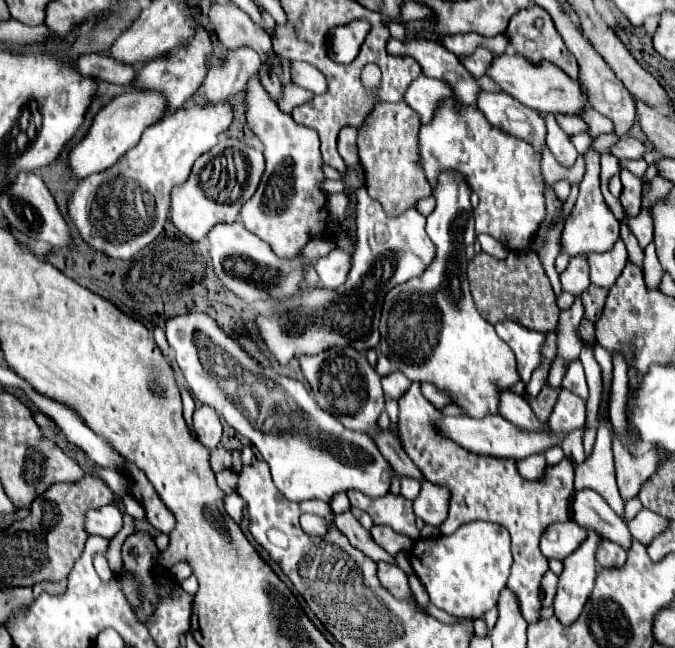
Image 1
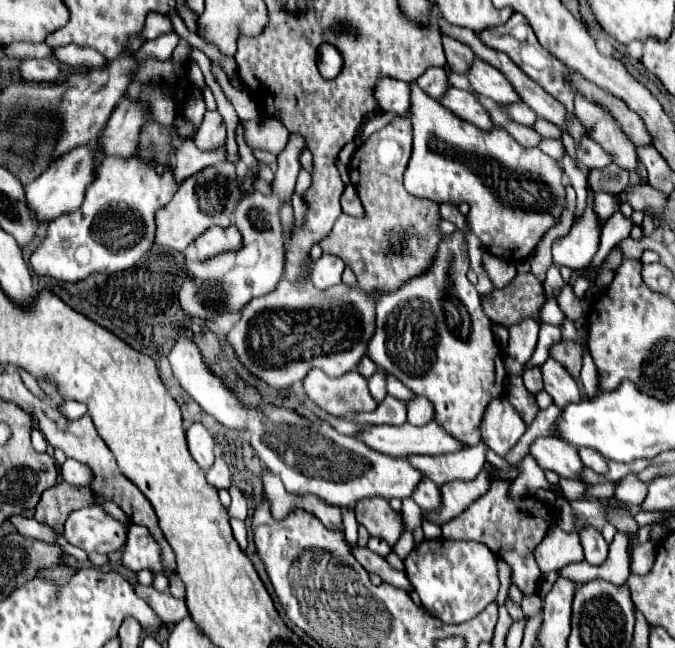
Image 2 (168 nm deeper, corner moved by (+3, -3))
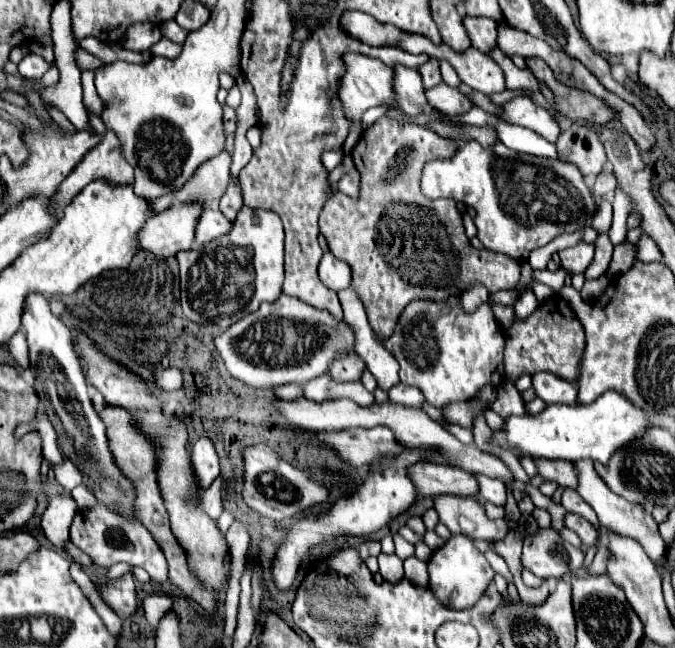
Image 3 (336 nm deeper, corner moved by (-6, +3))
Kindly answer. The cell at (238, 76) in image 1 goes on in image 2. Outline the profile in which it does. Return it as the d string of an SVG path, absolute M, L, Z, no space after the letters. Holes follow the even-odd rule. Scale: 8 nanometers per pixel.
M206 110L204 122L196 132L196 144L200 150L220 146L226 140L226 124L218 110Z

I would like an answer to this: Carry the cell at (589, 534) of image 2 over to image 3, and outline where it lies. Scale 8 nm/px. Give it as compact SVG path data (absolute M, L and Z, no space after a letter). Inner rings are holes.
M571 514L571 530L577 532L577 536L583 540L583 546L591 546L597 542L597 530L581 516L577 514Z

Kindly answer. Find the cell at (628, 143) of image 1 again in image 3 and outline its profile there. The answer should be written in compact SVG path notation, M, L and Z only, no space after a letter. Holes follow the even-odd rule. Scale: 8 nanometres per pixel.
M573 124L569 130L563 130L557 138L557 154L561 162L575 164L585 176L597 176L607 162L603 146L597 134L589 126Z

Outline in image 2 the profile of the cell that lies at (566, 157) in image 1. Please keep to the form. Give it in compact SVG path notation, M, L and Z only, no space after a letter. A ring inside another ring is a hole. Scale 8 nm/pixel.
M512 104L512 106L506 106L506 110L508 110L508 114L510 114L510 118L514 120L514 122L518 122L518 124L524 124L524 126L530 126L530 122L536 122L538 120L538 116L526 106L526 104Z

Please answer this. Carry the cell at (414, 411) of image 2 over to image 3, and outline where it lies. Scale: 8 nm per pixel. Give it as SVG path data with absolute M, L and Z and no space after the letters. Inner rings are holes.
M399 384L399 386L391 388L387 394L389 394L389 402L401 404L401 406L421 408L421 404L425 402L423 394L419 394L417 388L411 388L411 386L405 386L405 384Z

